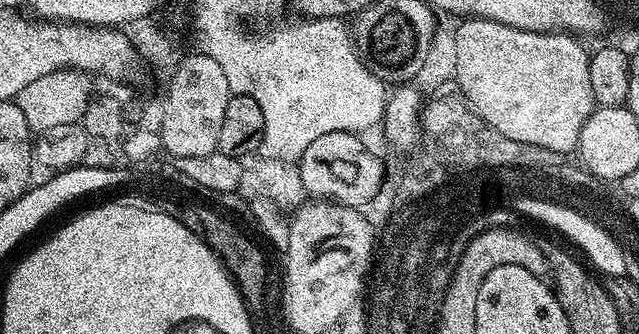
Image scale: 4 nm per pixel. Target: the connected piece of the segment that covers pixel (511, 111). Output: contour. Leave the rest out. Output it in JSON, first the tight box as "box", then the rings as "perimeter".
{"box":[453,18,595,154],"perimeter":[[[465,18],[460,21],[461,25],[453,28],[453,37],[457,45],[455,46],[455,66],[457,75],[455,84],[461,87],[460,95],[464,97],[468,105],[474,109],[491,127],[506,135],[507,138],[515,142],[529,143],[531,146],[545,147],[547,150],[569,154],[576,149],[577,140],[581,136],[583,126],[587,118],[595,110],[593,95],[591,94],[591,81],[587,75],[590,53],[585,52],[585,48],[580,44],[580,39],[574,35],[563,32],[528,32],[527,30],[515,30],[511,26],[503,26],[494,20],[478,20],[476,18]]]}

